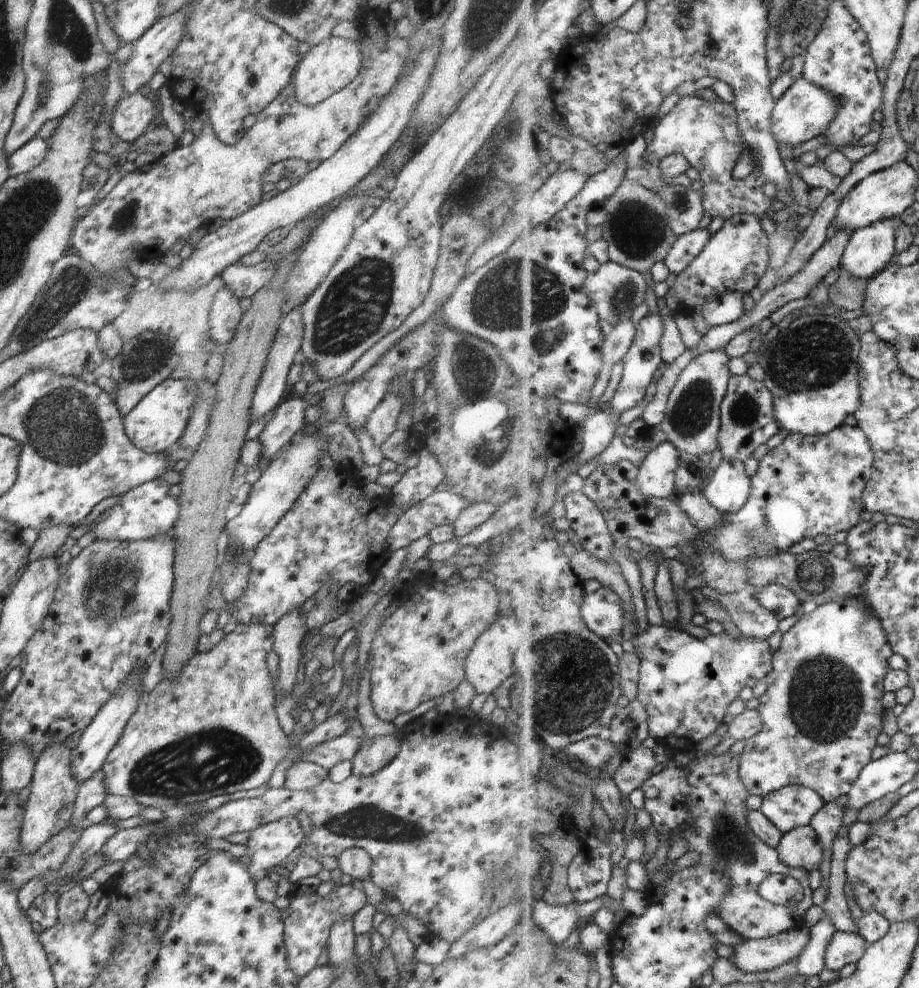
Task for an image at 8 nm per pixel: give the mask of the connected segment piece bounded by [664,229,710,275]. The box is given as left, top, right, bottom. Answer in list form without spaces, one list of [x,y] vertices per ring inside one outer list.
[[[696,229],[683,234],[664,262],[670,267],[671,272],[682,274],[707,248],[709,239],[710,234],[707,229]]]

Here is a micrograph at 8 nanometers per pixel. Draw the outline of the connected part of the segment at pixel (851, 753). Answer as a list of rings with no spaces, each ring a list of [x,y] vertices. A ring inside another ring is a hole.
[[[848,598],[847,600],[832,601],[828,604],[818,605],[816,609],[811,613],[804,614],[792,628],[787,630],[775,654],[775,669],[766,678],[768,690],[760,698],[761,705],[758,707],[758,710],[762,713],[765,720],[764,728],[754,738],[747,741],[741,756],[741,777],[751,790],[751,794],[765,797],[790,785],[802,785],[813,788],[828,803],[838,800],[840,796],[849,794],[855,782],[862,776],[863,770],[873,761],[872,752],[876,750],[878,738],[884,732],[884,714],[882,712],[886,712],[886,708],[884,708],[882,698],[886,694],[885,681],[887,680],[888,673],[894,669],[890,664],[890,659],[894,653],[896,652],[889,639],[884,621],[869,605],[868,601]]]

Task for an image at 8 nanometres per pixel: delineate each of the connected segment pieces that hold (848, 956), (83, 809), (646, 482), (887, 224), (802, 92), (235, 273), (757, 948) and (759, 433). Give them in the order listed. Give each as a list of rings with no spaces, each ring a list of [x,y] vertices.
[[[838,931],[827,950],[827,968],[840,972],[852,962],[859,963],[865,957],[868,946],[860,932]]]
[[[102,769],[92,773],[84,779],[77,790],[76,800],[73,802],[73,815],[70,823],[82,827],[86,814],[95,806],[102,805],[108,794],[105,782],[105,774]]]
[[[670,440],[658,444],[640,466],[639,489],[661,499],[677,497],[677,468],[682,453]]]
[[[894,217],[858,229],[846,249],[842,267],[867,279],[882,272],[896,260],[897,233],[903,223],[902,217]]]
[[[804,76],[798,79],[781,99],[776,101],[775,133],[779,138],[779,143],[793,144],[794,149],[826,133],[831,128],[831,124],[839,118],[843,108],[843,102],[837,94]]]
[[[241,260],[228,265],[220,274],[226,289],[230,289],[239,300],[251,298],[271,281],[275,264],[271,260],[256,265],[245,265]]]
[[[800,926],[794,930],[765,939],[744,939],[734,947],[735,953],[729,959],[744,972],[774,970],[794,956],[799,956],[811,941],[810,927]]]
[[[733,375],[723,402],[723,427],[720,435],[724,458],[732,462],[748,460],[762,444],[770,442],[783,426],[776,416],[775,396],[765,381],[756,381],[748,375]]]

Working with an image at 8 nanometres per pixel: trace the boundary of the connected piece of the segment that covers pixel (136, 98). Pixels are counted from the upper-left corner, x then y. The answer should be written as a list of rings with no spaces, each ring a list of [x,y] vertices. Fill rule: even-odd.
[[[136,92],[120,98],[111,116],[111,130],[120,140],[134,142],[157,121],[151,96]]]

